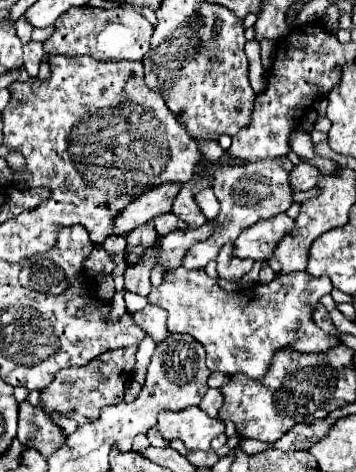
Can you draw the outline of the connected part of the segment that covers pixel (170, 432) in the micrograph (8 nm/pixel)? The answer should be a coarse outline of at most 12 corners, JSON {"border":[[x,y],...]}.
{"border":[[198,406],[158,414],[160,434],[190,450],[210,450],[224,432]]}

